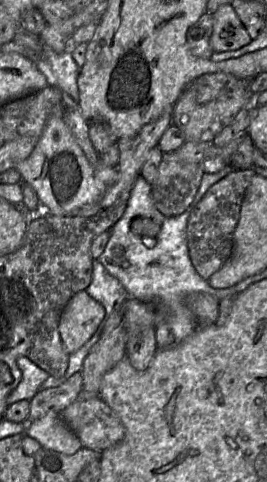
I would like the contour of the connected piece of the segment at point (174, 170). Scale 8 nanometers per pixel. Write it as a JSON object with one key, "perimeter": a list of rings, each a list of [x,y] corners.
{"perimeter":[[[174,152],[164,153],[158,177],[151,187],[154,206],[164,217],[184,213],[192,204],[204,170],[201,164],[181,160]]]}

